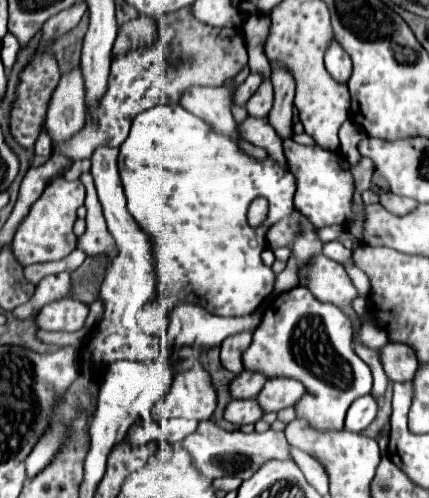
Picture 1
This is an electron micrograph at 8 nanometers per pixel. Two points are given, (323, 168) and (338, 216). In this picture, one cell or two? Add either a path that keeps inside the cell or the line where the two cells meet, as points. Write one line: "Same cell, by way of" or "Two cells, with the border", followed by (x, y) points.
Same cell, by way of (336, 192)

